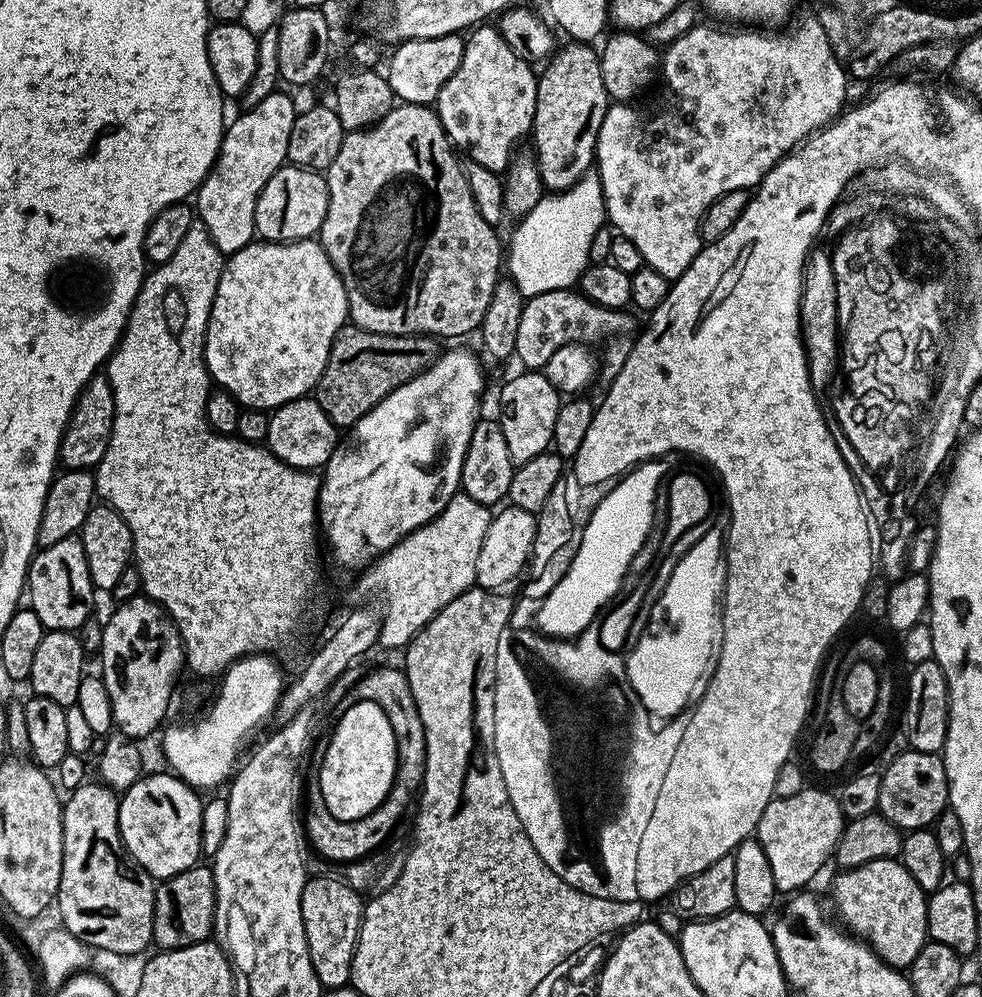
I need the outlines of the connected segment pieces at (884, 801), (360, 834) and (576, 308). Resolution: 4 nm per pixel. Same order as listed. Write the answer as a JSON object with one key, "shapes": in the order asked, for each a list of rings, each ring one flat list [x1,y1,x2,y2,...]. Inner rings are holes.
{"shapes":[[[904,750,901,756,889,762,888,769,880,776,878,802,880,815,901,830,927,829,935,825,936,819,949,807,943,759,934,752]],[[397,767,396,777,392,780,392,788,388,796,368,816,357,820,339,820,326,810,324,800,306,800,308,817,303,817,302,828,306,838,312,842,312,848,317,857,331,861,334,865,348,864,355,860,362,860,373,853,379,853,392,839,392,831,400,824,400,819,409,812,417,799,418,793,424,782,423,767,404,768]],[[572,288,550,290,546,294,527,297,524,301,522,319,518,326,518,342,516,356,524,366,542,366,554,354,554,350,562,350,567,344,587,344,597,346,604,343,608,349,602,352,602,367,599,369,599,379,611,382,622,370,626,358,630,354,634,340,628,332,637,331,632,321,633,313,618,308,598,306,587,300,582,293]]]}

